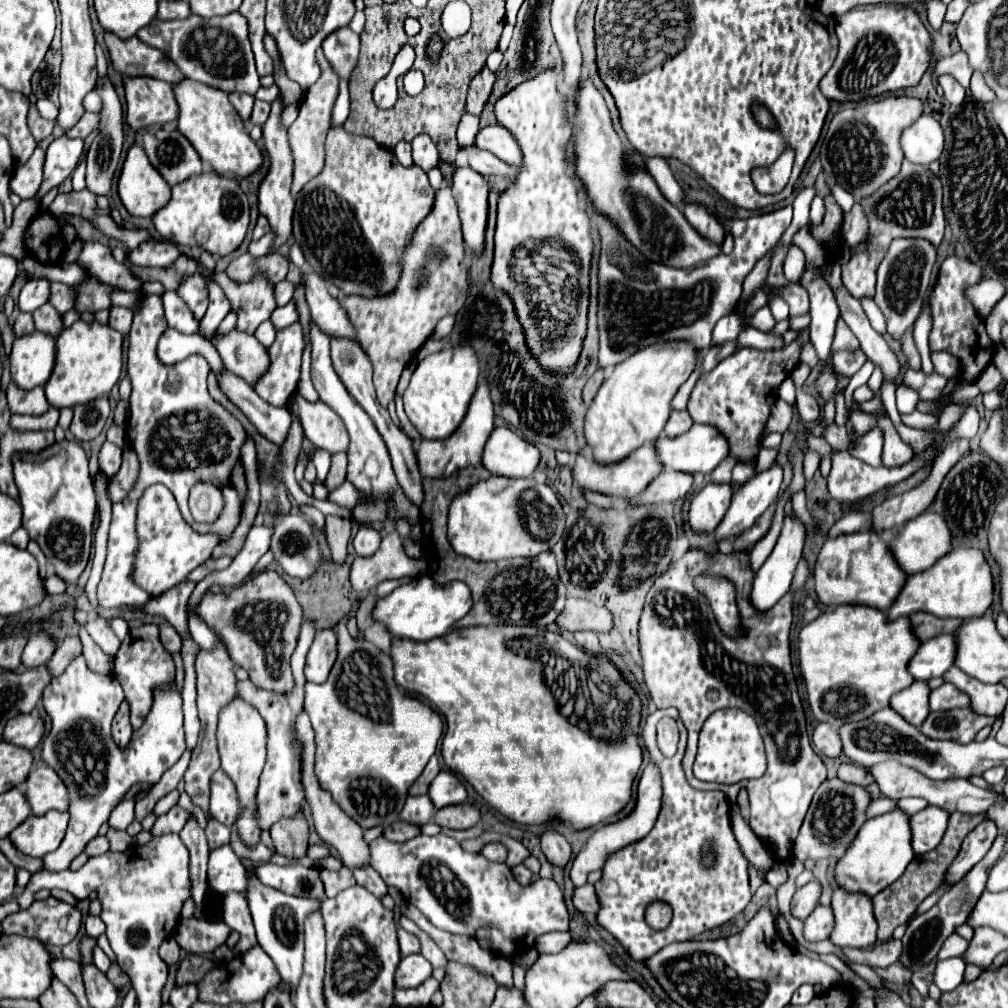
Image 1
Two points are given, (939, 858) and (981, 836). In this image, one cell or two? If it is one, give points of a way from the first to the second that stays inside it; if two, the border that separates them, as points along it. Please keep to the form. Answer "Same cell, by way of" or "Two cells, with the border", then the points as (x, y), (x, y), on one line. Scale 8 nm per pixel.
Two cells, with the border (945, 883), (947, 870), (959, 855), (963, 840), (987, 816)

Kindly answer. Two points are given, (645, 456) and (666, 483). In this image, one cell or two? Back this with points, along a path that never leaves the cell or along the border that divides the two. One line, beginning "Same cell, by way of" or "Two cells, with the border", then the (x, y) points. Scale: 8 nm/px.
Two cells, with the border (629, 503), (647, 490), (648, 485), (666, 469)

